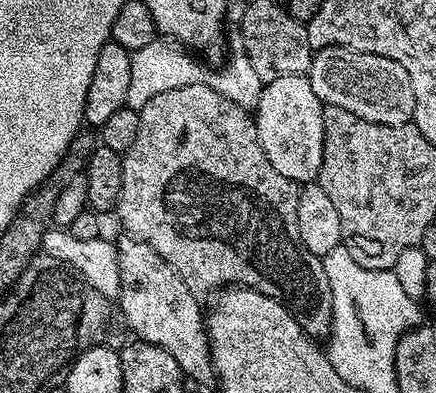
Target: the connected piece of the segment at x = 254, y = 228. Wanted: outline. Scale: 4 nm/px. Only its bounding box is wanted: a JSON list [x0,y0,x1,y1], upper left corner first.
[116,81,332,340]

